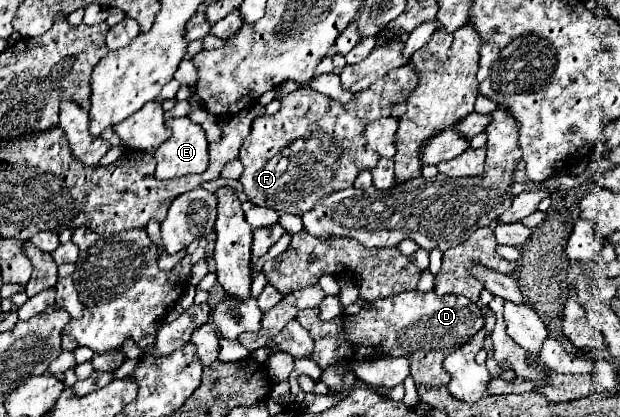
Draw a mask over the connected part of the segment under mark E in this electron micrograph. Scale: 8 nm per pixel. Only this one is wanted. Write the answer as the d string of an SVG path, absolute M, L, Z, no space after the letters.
M170 118L166 120L166 126L172 130L172 136L154 152L158 162L156 178L170 180L186 174L202 174L208 168L208 142L202 126L194 124L190 118Z

